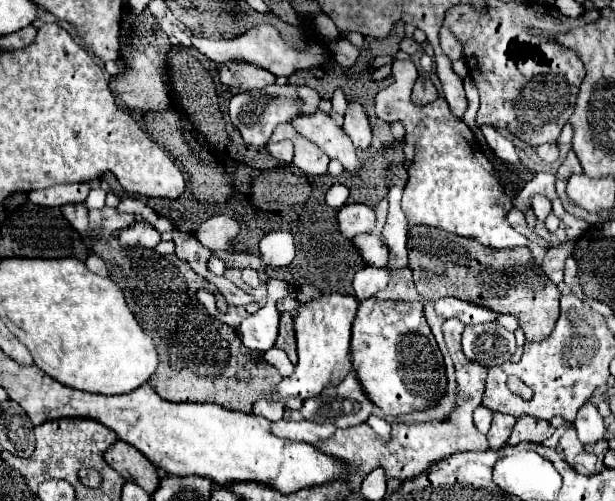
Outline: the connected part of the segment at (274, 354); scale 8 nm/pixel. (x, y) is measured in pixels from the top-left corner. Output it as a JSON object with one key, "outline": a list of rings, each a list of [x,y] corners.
{"outline":[[[272,347],[270,351],[266,351],[266,353],[264,353],[264,361],[268,361],[270,365],[274,365],[274,367],[280,371],[280,375],[282,375],[282,377],[290,377],[290,375],[294,373],[294,365],[290,363],[288,355],[286,355],[282,349]]]}

